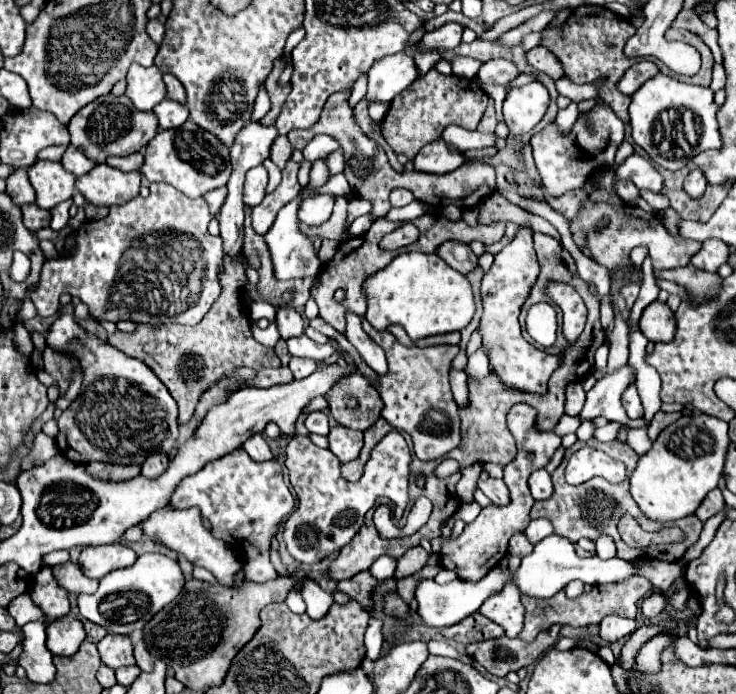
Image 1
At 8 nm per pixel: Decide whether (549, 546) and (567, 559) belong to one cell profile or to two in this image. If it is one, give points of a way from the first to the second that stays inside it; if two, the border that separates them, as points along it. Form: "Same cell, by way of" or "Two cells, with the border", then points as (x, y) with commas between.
Same cell, by way of (558, 555)

